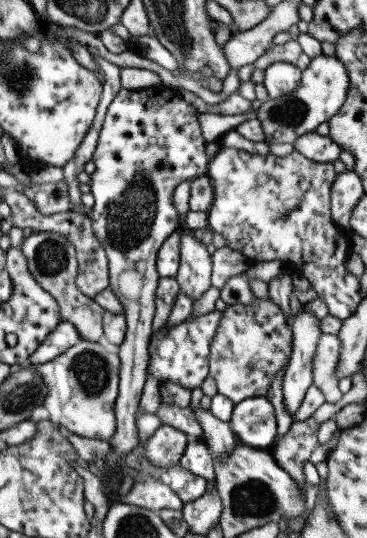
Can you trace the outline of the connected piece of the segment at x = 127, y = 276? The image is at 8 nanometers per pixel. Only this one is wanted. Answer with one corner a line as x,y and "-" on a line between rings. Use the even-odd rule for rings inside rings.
144,83
136,90
120,87
106,109
91,155
94,170
87,184
94,205
86,216
107,258
107,288
119,300
125,316
125,336
117,353
119,383
113,404
117,427
109,438
111,451
105,456
106,473
101,479
101,491
109,505
112,501
120,501
127,481
122,460
139,441
135,420
147,375
148,344
155,311
159,278
155,258
162,242
181,227
181,219
172,204
172,191
184,180
205,175
208,166
206,141
202,138
197,115
174,86

